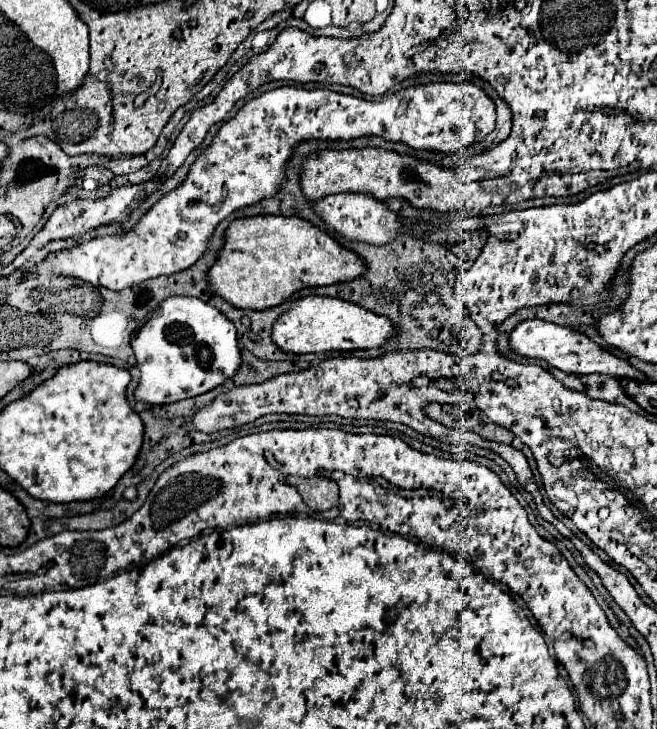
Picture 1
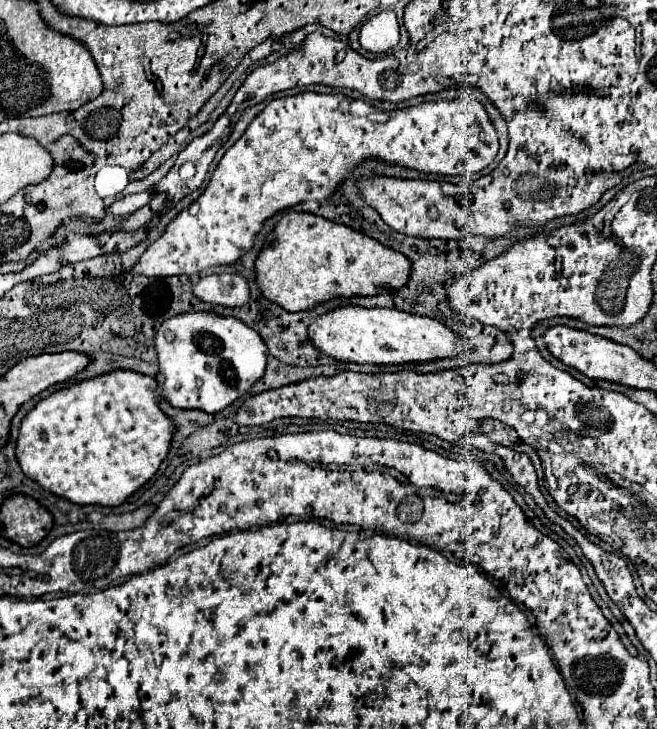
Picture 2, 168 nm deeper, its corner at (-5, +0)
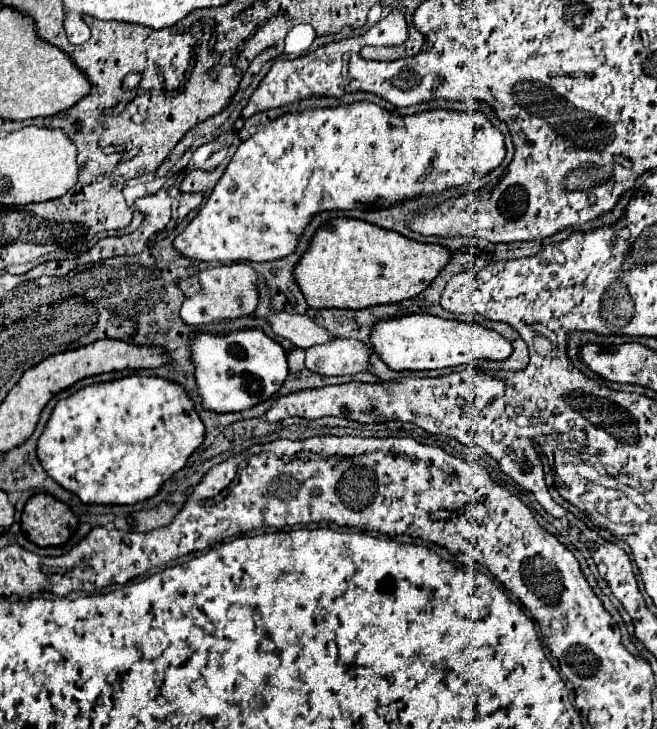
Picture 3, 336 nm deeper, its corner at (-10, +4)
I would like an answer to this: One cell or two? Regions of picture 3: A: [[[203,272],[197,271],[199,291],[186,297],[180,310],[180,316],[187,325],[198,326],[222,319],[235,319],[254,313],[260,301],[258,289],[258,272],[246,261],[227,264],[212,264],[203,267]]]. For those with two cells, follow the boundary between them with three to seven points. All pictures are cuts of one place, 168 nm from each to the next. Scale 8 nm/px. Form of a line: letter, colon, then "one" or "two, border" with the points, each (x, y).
A: one

